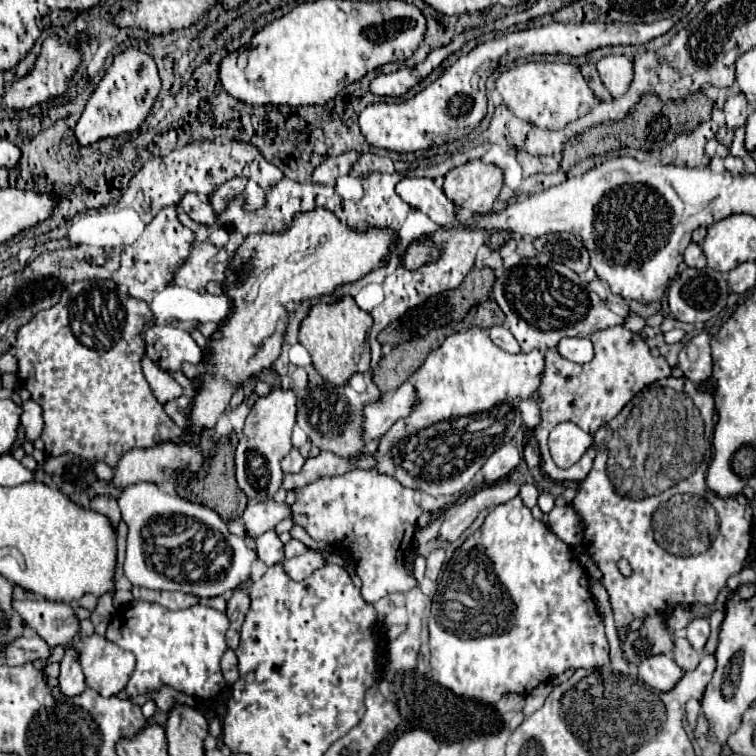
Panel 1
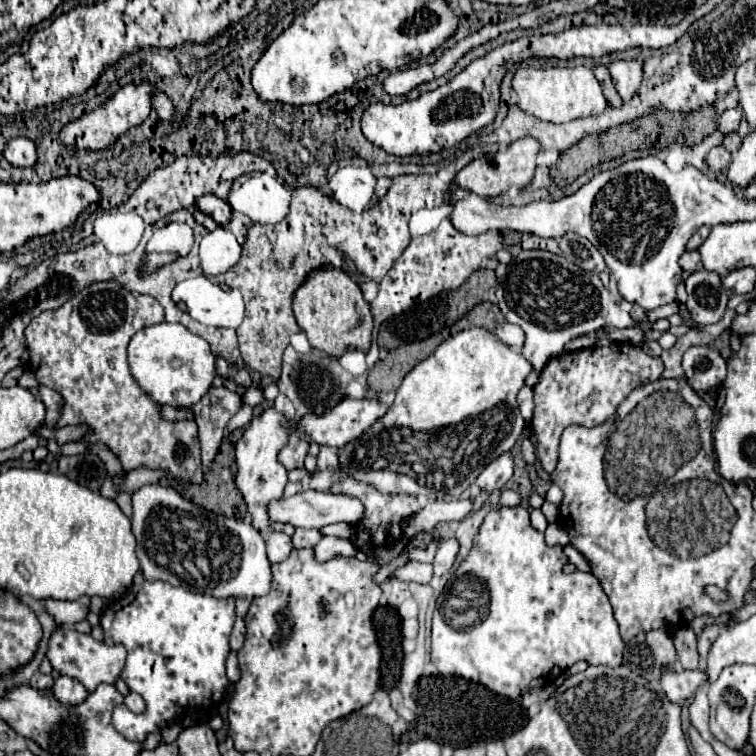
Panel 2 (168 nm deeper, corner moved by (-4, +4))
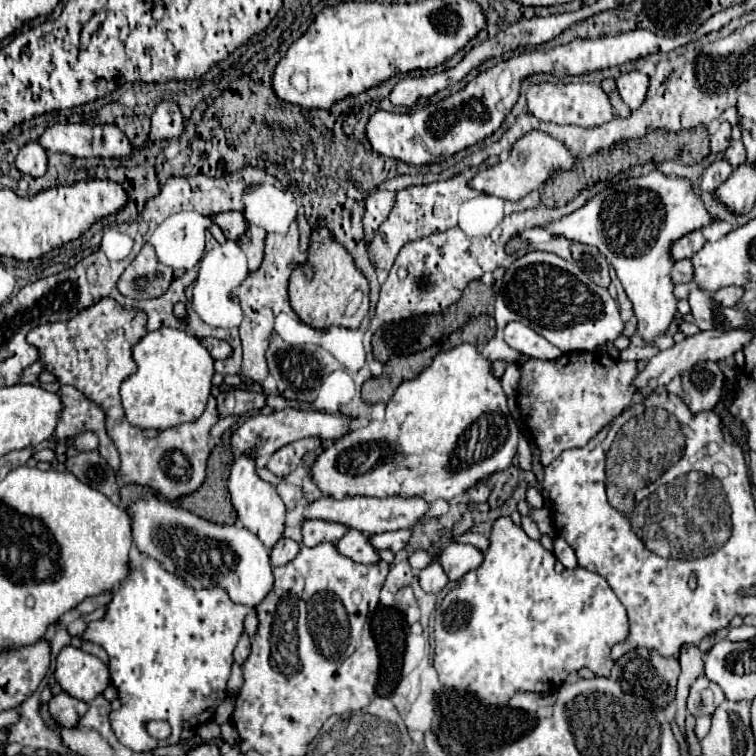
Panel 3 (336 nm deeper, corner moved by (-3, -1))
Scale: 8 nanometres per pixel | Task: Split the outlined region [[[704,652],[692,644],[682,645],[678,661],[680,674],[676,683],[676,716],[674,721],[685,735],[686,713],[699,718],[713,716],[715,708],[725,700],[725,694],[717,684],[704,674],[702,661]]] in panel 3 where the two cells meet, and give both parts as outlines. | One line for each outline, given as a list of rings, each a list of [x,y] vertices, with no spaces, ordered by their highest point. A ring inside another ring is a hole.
[[[692,644],[682,645],[678,661],[680,663],[680,674],[676,683],[676,716],[674,721],[685,735],[685,718],[688,709],[686,707],[687,696],[691,684],[697,680],[699,674],[704,674],[702,661],[704,652],[700,651],[700,647]]]
[[[699,674],[697,680],[691,684],[686,707],[691,715],[713,716],[715,708],[725,700],[725,694],[717,684],[709,681],[705,674]]]

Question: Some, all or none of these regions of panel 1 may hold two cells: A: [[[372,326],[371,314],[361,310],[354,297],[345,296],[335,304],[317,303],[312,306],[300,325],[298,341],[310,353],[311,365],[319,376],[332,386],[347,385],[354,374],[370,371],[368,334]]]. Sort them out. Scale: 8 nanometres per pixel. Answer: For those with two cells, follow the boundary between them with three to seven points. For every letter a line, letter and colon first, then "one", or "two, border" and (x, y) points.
A: one

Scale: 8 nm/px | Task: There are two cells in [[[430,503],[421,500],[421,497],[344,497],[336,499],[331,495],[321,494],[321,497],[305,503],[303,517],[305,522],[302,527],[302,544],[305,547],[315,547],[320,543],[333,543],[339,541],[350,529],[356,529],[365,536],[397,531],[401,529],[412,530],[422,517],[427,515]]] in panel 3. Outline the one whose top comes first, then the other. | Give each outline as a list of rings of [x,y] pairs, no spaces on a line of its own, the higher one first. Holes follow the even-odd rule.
[[[321,494],[321,497],[305,503],[303,507],[303,517],[307,520],[323,520],[333,524],[345,525],[350,529],[356,529],[365,534],[365,536],[375,535],[376,533],[385,533],[388,531],[397,531],[401,529],[412,530],[422,517],[427,515],[430,503],[421,500],[421,497],[344,497],[336,499],[331,495]]]
[[[305,520],[302,527],[302,544],[305,547],[315,547],[320,543],[333,543],[345,536],[348,528],[345,525],[329,523],[323,520]]]

